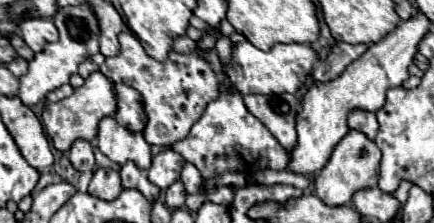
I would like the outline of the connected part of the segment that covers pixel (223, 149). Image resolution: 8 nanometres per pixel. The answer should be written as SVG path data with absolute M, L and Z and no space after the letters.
M220 93L218 99L210 101L210 105L206 105L202 117L192 125L190 133L182 139L176 141L172 147L172 151L180 153L188 163L196 165L198 171L202 173L204 179L210 177L218 177L224 171L266 171L266 169L286 169L290 157L284 151L282 145L278 145L278 141L274 139L274 135L244 107L242 95L240 93Z

